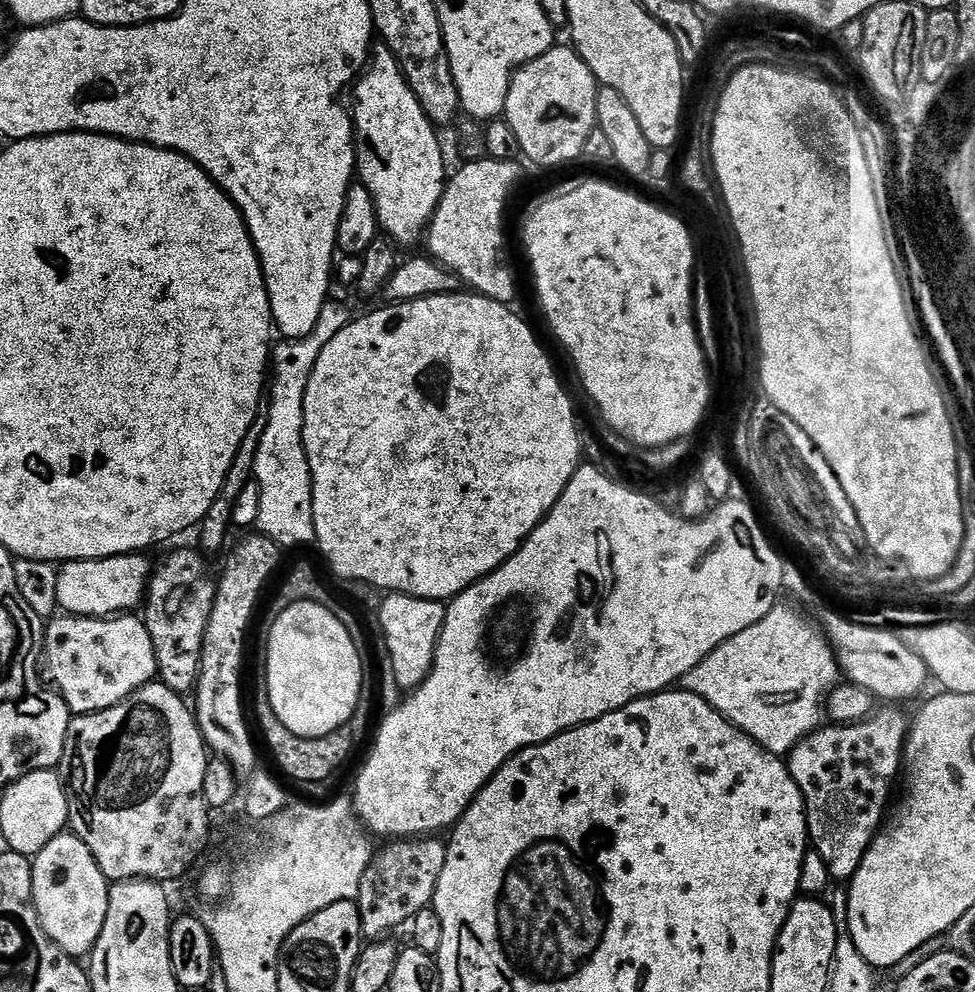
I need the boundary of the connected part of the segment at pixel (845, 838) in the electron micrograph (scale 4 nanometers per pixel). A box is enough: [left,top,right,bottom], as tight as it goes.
[786,706,910,881]

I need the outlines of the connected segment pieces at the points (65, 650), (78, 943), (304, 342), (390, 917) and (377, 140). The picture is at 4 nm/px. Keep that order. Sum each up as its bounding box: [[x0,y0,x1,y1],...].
[[42,614,157,716],[32,834,110,958],[254,298,354,549],[360,838,447,938],[350,42,446,246]]

